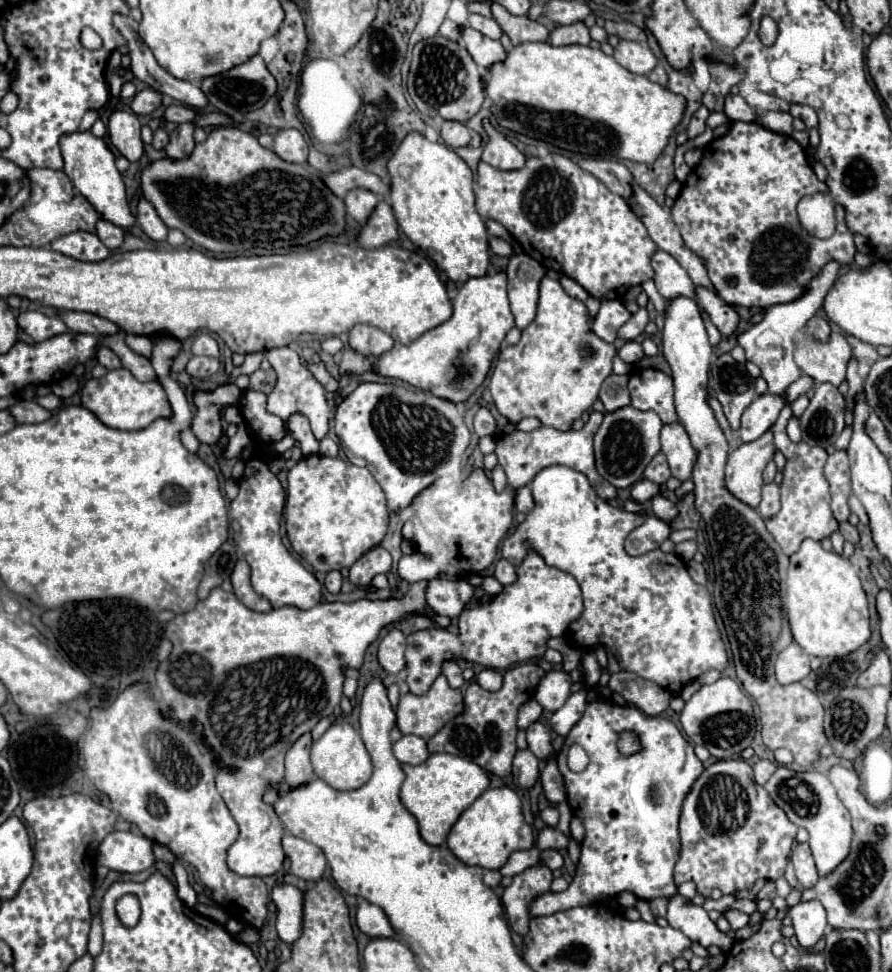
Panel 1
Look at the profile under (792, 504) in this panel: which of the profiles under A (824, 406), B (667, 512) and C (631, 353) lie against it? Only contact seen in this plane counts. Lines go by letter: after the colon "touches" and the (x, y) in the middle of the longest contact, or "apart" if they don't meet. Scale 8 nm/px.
A: touches (812, 445)
B: apart
C: apart

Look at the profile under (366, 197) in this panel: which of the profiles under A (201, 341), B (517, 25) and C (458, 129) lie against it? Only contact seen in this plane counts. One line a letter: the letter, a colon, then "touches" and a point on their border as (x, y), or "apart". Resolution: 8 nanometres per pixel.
A: apart
B: apart
C: apart

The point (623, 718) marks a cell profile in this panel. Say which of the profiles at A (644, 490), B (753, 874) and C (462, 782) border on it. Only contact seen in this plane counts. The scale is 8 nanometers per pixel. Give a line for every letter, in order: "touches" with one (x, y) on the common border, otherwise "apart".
A: apart
B: touches (678, 825)
C: apart

